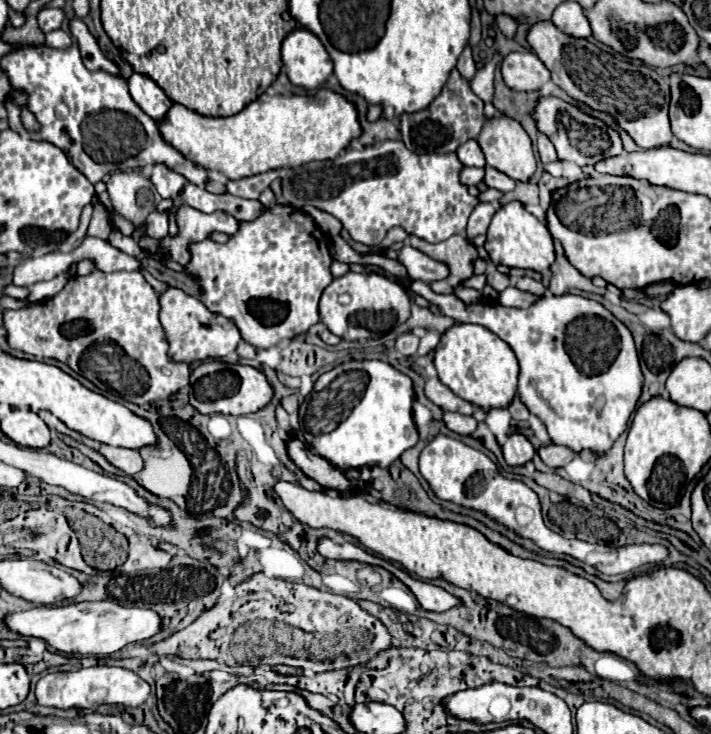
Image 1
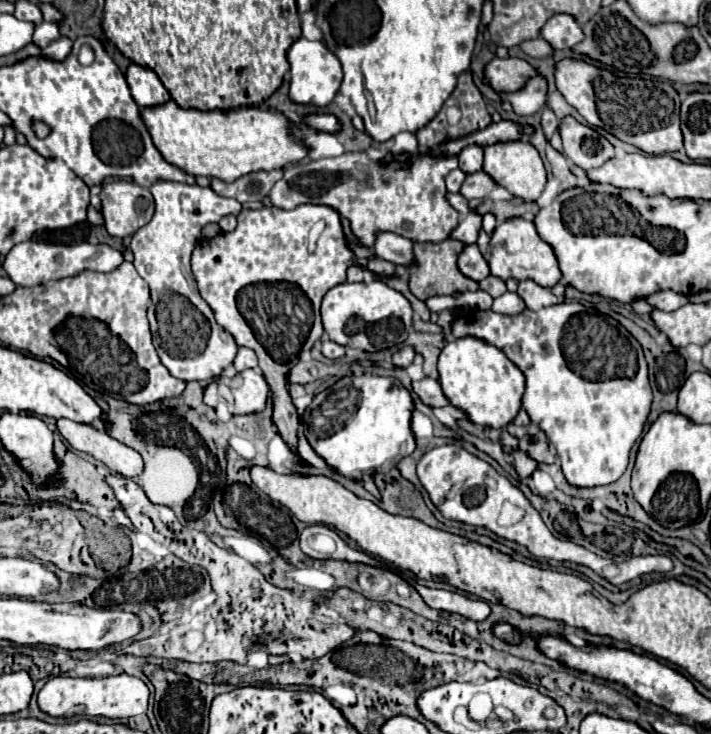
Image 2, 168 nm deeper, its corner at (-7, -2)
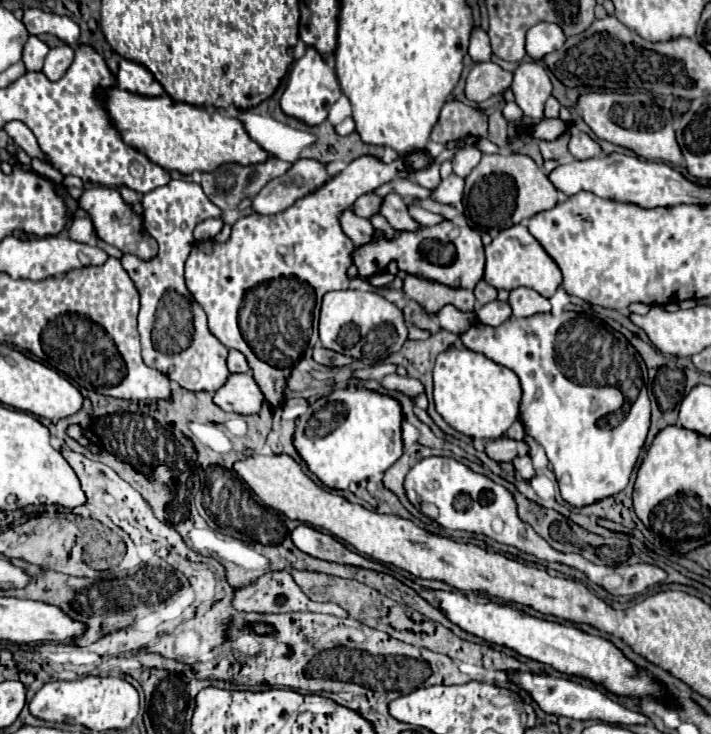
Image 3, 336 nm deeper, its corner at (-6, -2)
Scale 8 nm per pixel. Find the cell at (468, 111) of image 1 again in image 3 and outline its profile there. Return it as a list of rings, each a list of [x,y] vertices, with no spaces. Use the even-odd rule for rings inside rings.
[[[448,101],[442,107],[442,113],[438,117],[438,123],[432,131],[434,143],[450,143],[450,141],[462,141],[466,137],[484,137],[488,127],[486,113],[464,105],[460,101]]]

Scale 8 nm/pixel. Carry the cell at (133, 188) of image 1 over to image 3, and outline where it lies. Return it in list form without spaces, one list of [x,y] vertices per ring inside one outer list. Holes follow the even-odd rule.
[[[90,187],[82,193],[82,197],[78,199],[78,207],[84,209],[94,225],[96,237],[100,237],[102,241],[118,247],[122,253],[132,253],[136,257],[140,257],[142,261],[150,261],[158,255],[158,245],[154,245],[152,239],[140,235],[140,217],[136,217],[130,209],[130,205],[126,205],[120,197],[120,193],[116,189],[110,187]]]

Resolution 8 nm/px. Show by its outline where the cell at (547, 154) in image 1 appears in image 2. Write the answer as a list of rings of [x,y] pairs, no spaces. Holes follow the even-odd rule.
[[[545,109],[541,115],[541,129],[543,129],[545,139],[553,137],[553,133],[557,131],[557,125],[559,125],[559,119],[555,117],[555,113],[551,109]]]

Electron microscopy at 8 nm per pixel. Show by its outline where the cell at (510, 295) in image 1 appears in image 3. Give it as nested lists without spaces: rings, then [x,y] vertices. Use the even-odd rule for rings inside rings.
[[[492,301],[488,305],[482,305],[476,311],[476,321],[482,325],[490,325],[490,327],[498,327],[500,323],[504,323],[506,319],[510,319],[510,305],[502,303],[502,301]]]

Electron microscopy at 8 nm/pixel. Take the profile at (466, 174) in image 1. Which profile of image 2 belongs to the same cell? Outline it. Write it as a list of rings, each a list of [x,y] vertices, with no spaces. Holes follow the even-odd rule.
[[[461,169],[451,171],[451,173],[447,175],[447,191],[449,191],[449,193],[459,193],[465,179],[467,179],[467,173],[463,173]]]

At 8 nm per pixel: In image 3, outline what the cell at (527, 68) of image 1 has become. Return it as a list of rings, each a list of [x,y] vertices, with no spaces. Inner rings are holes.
[[[492,61],[476,63],[468,73],[464,95],[468,101],[480,103],[500,91],[506,91],[510,87],[510,81],[512,81],[512,73],[504,71],[500,65]]]

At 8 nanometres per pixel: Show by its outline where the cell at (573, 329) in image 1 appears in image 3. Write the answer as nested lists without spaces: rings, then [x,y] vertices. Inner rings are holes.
[[[564,311],[558,317],[550,313],[538,313],[526,319],[510,317],[498,327],[474,323],[466,333],[460,335],[460,339],[470,351],[482,353],[518,375],[522,385],[520,421],[526,427],[526,433],[544,447],[546,457],[552,463],[560,495],[568,505],[588,507],[626,489],[650,429],[650,399],[646,389],[648,371],[632,345],[624,347],[606,325],[600,325],[586,313],[574,311]],[[628,369],[630,385],[626,385]],[[628,401],[630,409],[624,407]],[[612,413],[616,413],[616,419],[602,419]]]

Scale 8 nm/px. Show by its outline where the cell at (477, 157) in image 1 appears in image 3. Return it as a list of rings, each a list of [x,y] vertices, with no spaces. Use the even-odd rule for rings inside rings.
[[[472,145],[460,149],[460,151],[452,157],[452,169],[454,169],[454,173],[456,173],[458,177],[466,177],[466,175],[478,165],[480,157],[482,157],[482,153],[480,153],[476,147],[472,147]]]

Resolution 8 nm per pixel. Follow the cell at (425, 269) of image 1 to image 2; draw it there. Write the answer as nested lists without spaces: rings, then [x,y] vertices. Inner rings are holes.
[[[379,233],[379,241],[375,241],[373,249],[377,257],[393,261],[395,265],[411,267],[415,263],[413,241],[407,241],[405,237],[399,237],[397,233]]]

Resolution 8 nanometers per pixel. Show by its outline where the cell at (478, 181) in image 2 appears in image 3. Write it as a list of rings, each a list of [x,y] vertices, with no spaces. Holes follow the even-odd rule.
[[[452,173],[448,179],[442,179],[440,185],[436,185],[432,189],[432,201],[446,203],[446,205],[460,203],[462,201],[462,189],[464,189],[464,181]]]

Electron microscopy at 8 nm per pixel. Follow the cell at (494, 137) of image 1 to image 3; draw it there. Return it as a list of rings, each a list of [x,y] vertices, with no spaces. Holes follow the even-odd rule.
[[[510,153],[510,155],[482,155],[480,163],[470,171],[470,175],[464,179],[464,203],[466,203],[466,217],[470,221],[470,227],[484,233],[488,229],[506,229],[512,225],[522,223],[524,219],[530,219],[532,215],[540,211],[548,211],[558,203],[558,191],[548,181],[548,177],[542,173],[542,169],[526,155]]]

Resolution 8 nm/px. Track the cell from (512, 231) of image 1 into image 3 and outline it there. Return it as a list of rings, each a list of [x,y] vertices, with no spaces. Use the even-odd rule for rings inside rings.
[[[514,225],[498,233],[498,237],[486,247],[484,281],[494,289],[512,291],[516,287],[530,287],[542,297],[550,299],[562,283],[562,273],[554,259],[542,249],[542,245],[528,233],[524,225]]]

